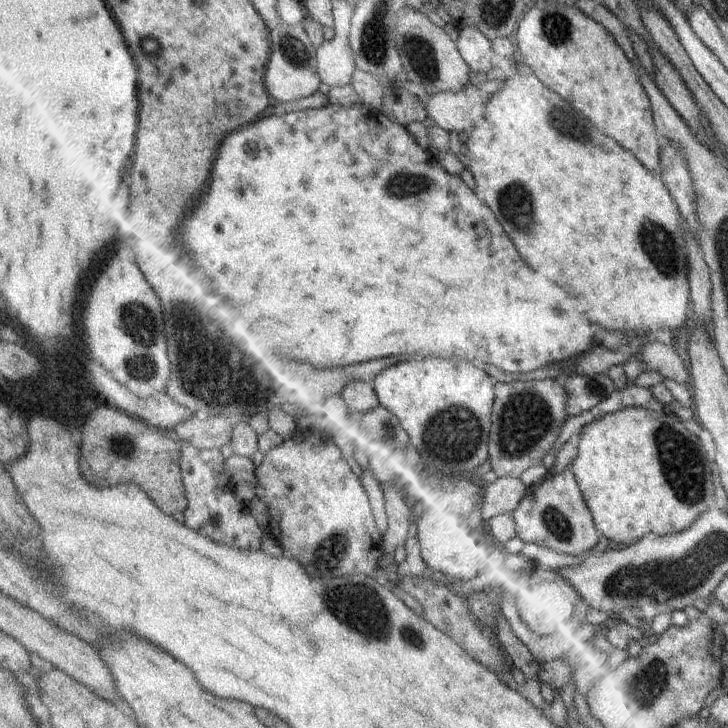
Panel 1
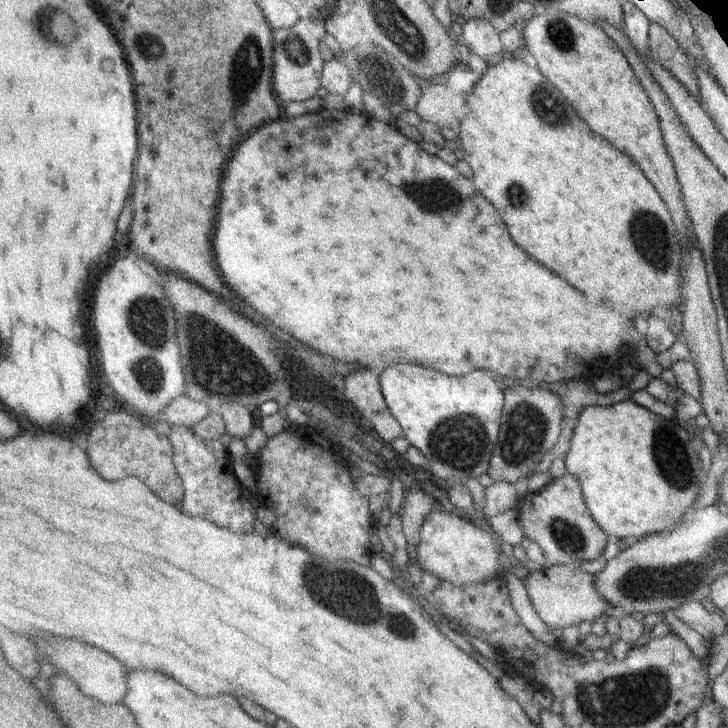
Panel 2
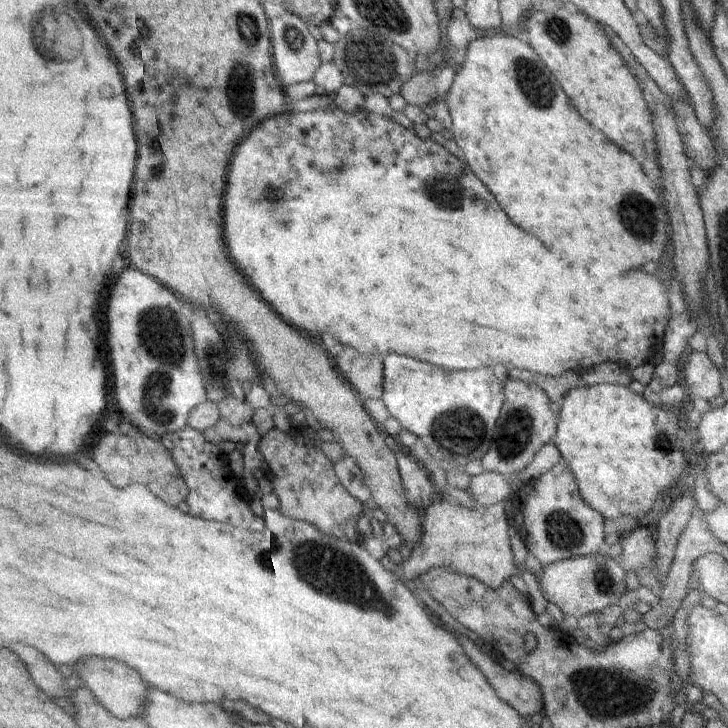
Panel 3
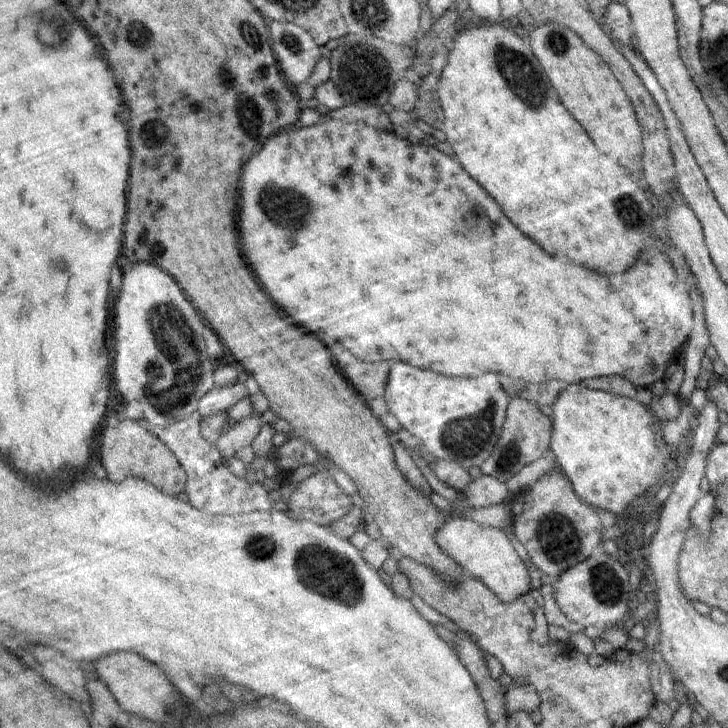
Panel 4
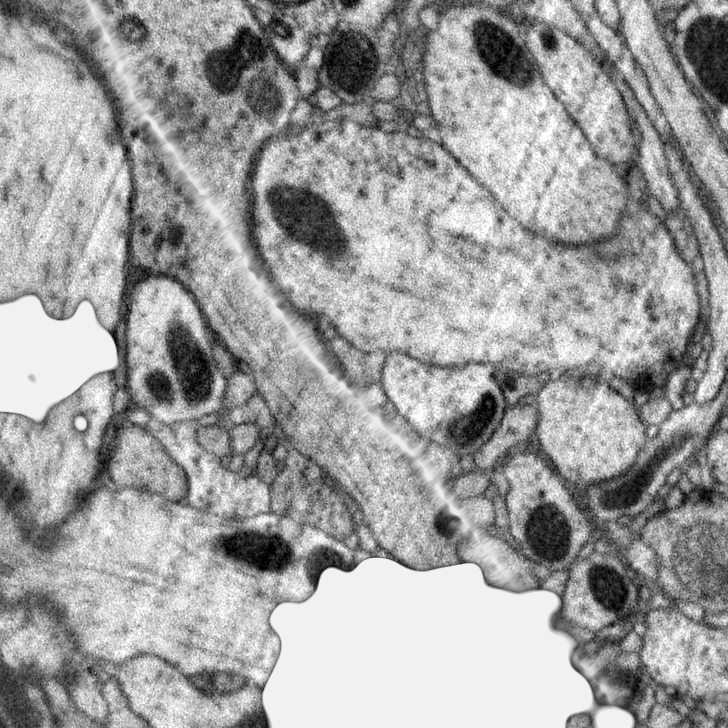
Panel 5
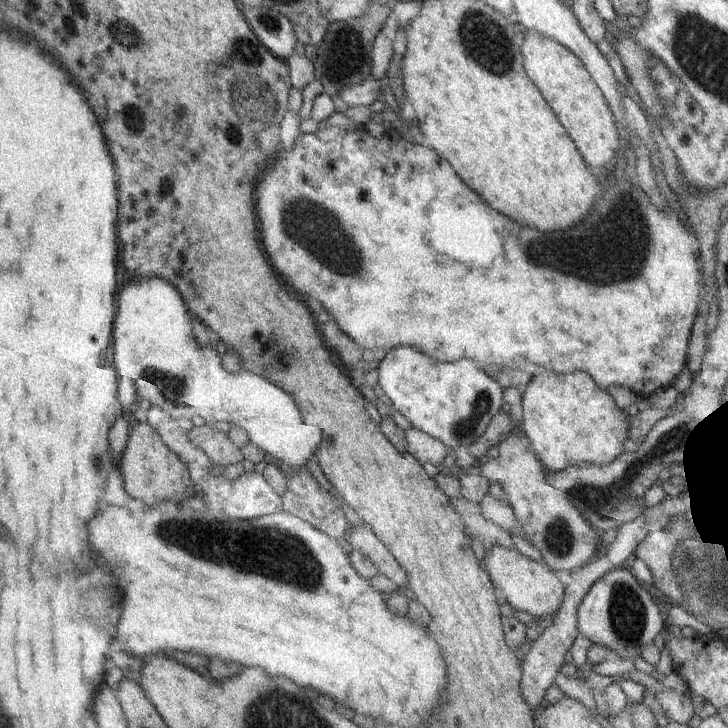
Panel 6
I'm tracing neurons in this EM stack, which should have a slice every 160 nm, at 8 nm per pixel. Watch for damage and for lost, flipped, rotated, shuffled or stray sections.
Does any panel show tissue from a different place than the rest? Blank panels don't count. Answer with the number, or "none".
none

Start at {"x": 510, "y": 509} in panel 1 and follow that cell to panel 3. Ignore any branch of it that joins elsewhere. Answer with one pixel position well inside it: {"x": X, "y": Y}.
{"x": 488, "y": 489}

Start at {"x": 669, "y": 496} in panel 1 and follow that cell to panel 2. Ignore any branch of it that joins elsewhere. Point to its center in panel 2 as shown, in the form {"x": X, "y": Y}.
{"x": 640, "y": 473}

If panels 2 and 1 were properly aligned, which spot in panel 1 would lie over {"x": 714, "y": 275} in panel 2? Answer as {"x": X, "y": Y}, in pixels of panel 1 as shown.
{"x": 710, "y": 271}

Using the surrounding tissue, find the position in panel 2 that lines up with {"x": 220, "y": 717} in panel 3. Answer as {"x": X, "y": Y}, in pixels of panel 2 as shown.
{"x": 218, "y": 708}

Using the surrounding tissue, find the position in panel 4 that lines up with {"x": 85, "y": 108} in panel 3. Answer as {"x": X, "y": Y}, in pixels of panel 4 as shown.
{"x": 83, "y": 99}

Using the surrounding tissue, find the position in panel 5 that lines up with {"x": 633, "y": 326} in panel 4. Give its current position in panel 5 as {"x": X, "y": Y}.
{"x": 630, "y": 321}

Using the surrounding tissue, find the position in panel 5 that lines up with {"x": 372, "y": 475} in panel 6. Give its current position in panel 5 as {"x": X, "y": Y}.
{"x": 366, "y": 477}

